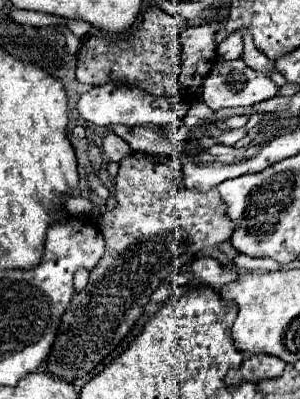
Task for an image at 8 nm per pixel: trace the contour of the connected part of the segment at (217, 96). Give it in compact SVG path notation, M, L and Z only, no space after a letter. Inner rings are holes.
M241 59L215 61L215 65L207 73L207 77L203 79L201 99L209 109L217 111L221 107L249 107L249 105L255 105L255 103L275 97L277 91L279 91L279 87L267 75L249 69Z

